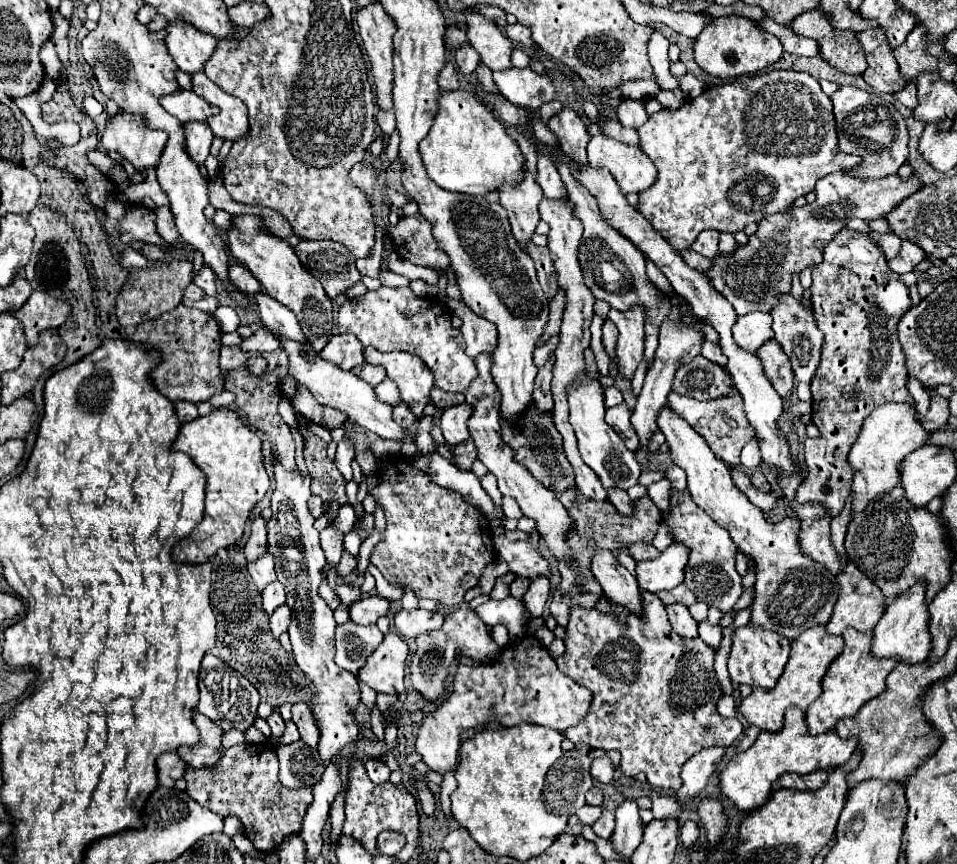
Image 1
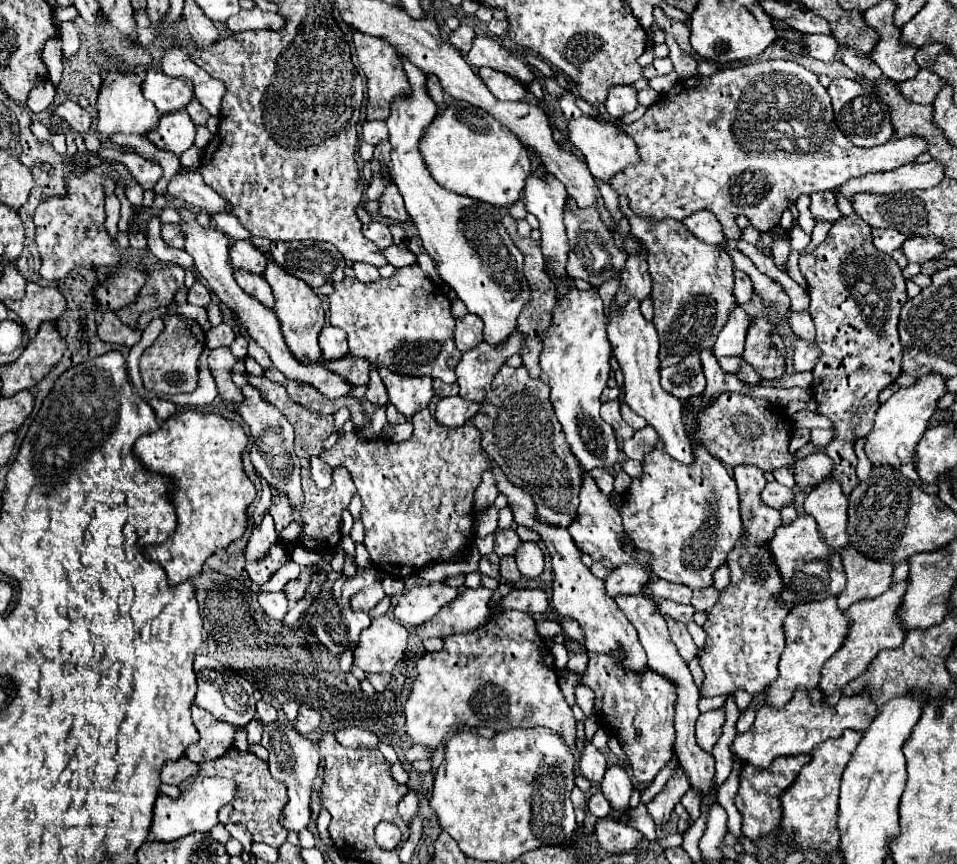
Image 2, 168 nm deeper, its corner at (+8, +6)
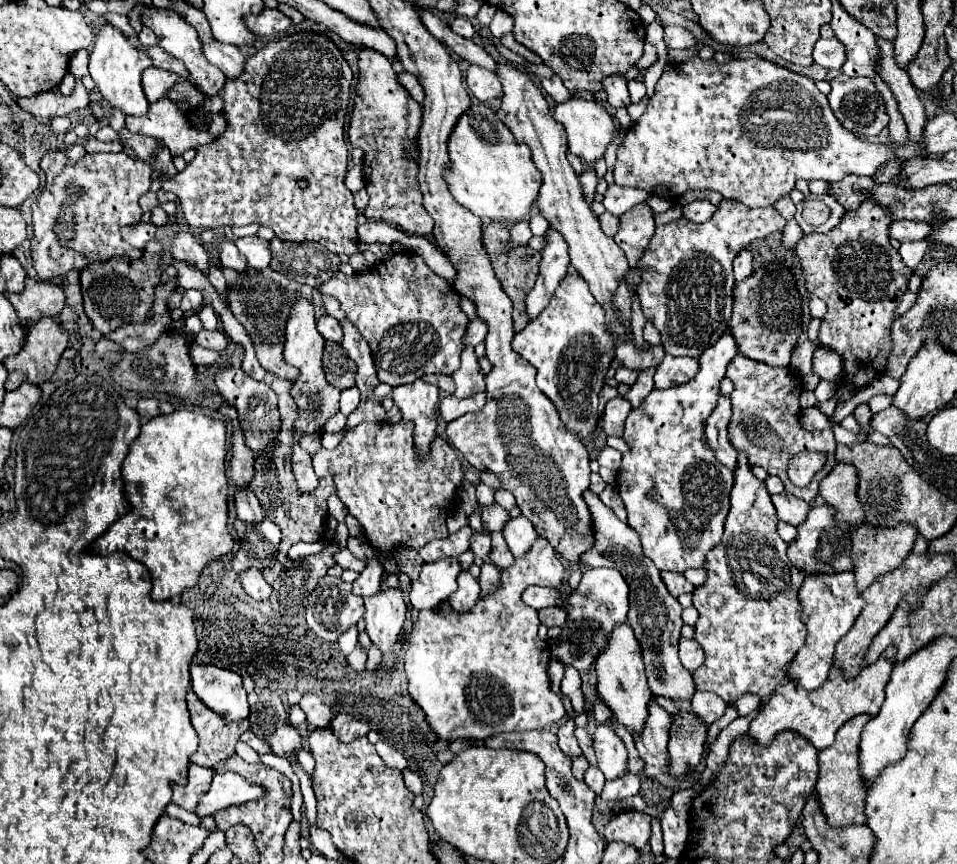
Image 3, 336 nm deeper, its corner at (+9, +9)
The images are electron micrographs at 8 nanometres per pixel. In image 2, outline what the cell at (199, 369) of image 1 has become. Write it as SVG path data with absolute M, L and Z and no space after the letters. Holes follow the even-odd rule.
M170 313L164 315L162 321L164 331L140 357L140 373L144 387L160 395L194 391L198 385L198 359L206 347L206 335L194 319L188 319L184 315Z

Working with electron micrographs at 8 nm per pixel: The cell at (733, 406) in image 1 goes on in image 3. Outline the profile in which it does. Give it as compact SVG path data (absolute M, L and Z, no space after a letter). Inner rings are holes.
M737 353L737 356L729 363L726 376L734 386L730 395L732 417L729 424L729 438L731 438L731 444L737 450L745 452L751 464L761 466L767 470L767 474L781 478L787 494L797 496L805 502L813 502L813 498L819 494L819 482L835 466L835 438L833 438L831 428L817 432L817 430L805 430L799 424L801 380L795 378L789 368L769 366L769 364L751 360L741 353ZM801 450L827 454L827 462L823 470L819 470L815 478L811 480L811 484L805 488L793 486L793 482L789 482L789 476L787 476L789 460Z

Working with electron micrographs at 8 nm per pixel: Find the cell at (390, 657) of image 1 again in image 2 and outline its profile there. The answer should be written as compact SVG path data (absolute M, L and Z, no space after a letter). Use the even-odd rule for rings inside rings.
M382 615L360 633L354 665L366 673L392 673L406 651L408 631L390 615Z

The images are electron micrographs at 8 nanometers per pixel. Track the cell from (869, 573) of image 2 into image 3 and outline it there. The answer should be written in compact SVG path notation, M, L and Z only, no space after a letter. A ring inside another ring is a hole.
M901 522L901 526L893 526L893 528L873 528L873 526L859 526L851 532L851 540L853 540L853 568L855 568L855 580L857 580L857 588L863 592L877 576L891 572L893 568L897 568L905 554L909 554L913 550L917 538L917 528L909 526L909 522Z

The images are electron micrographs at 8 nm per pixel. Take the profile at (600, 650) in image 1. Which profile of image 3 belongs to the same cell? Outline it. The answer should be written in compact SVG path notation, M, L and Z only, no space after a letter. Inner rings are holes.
M651 700L649 718L645 722L643 732L635 734L635 746L639 750L639 756L645 760L643 774L659 782L661 786L671 788L673 792L681 792L694 786L695 782L690 773L679 778L669 774L669 754L667 754L669 726L671 714L665 712L661 706L657 706L655 700Z

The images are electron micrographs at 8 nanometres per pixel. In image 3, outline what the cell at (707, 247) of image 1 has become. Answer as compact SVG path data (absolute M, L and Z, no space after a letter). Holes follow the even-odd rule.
M697 200L697 202L683 206L683 216L691 222L705 222L713 216L713 212L715 212L715 206L707 200Z

